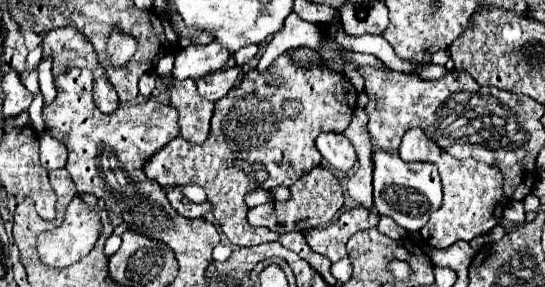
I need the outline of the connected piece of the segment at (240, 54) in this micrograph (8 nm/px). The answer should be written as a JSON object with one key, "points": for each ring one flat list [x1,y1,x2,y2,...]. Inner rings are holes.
{"points":[[248,45,248,47,242,47,242,49,236,51,233,57,238,66,243,66,246,65,248,61,252,61,252,59,256,57,256,53,258,53,258,45]]}

